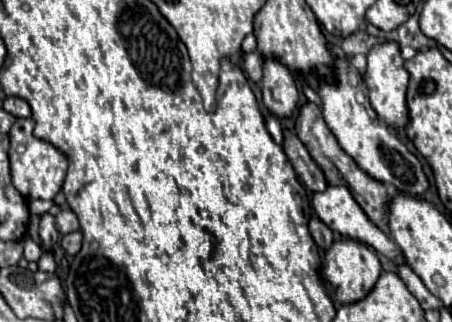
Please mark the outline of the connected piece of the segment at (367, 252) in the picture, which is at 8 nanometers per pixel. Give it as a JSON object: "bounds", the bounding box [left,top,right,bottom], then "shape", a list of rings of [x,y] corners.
{"bounds":[322,239,382,305],"shape":[[[352,239],[336,241],[332,245],[332,249],[326,251],[326,257],[324,257],[324,263],[322,263],[324,279],[328,281],[336,301],[344,303],[344,305],[364,299],[372,291],[372,287],[376,285],[380,273],[382,273],[382,265],[378,261],[378,255],[372,249],[368,249],[368,245],[352,241]]]}

